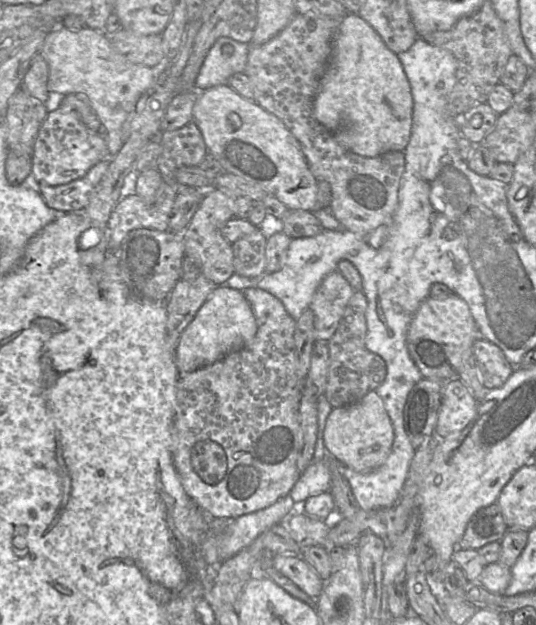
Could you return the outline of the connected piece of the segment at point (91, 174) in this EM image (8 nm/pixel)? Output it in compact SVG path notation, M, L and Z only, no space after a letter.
M109 158L104 159L91 167L81 178L67 184L49 185L38 181L40 194L45 203L58 213L82 211L90 200L90 196L106 172Z

